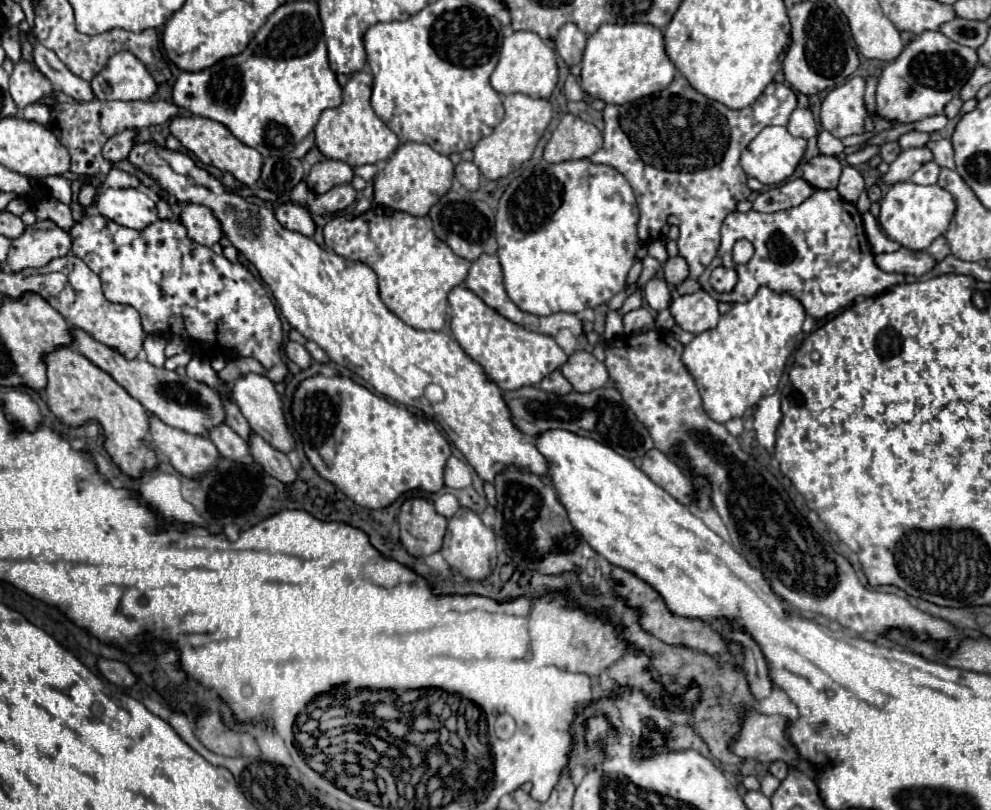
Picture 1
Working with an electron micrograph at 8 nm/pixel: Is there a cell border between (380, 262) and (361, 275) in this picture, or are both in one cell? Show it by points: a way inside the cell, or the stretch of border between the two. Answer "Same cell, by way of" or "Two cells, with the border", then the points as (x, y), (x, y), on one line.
Two cells, with the border (328, 249), (334, 250), (338, 255), (346, 259), (361, 261), (368, 265), (368, 267), (371, 267), (378, 276), (379, 294), (384, 305), (398, 317)

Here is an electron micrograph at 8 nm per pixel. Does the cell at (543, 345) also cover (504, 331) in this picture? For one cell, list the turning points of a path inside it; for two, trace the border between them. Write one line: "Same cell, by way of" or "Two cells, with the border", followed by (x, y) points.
Same cell, by way of (524, 337)

